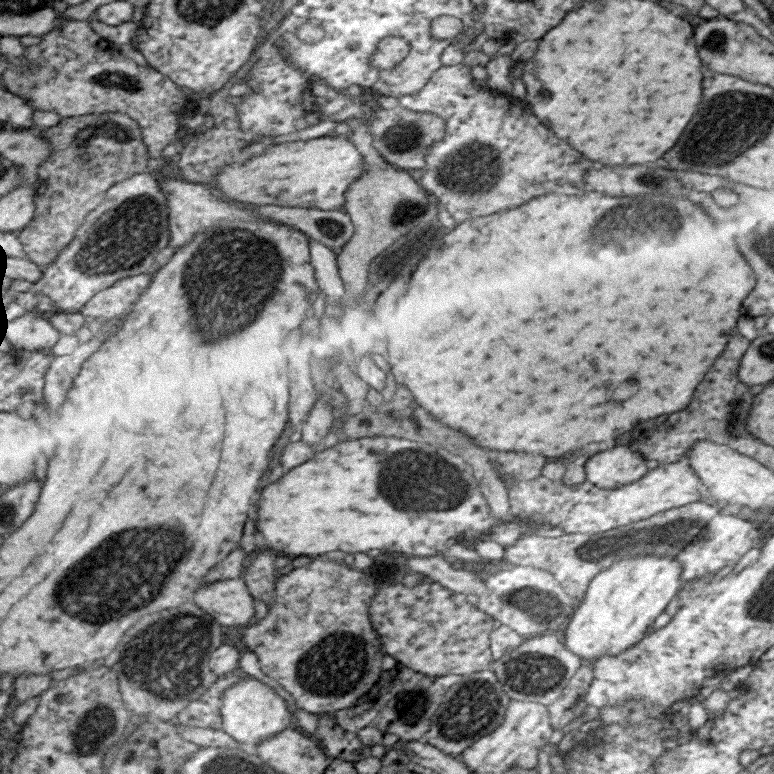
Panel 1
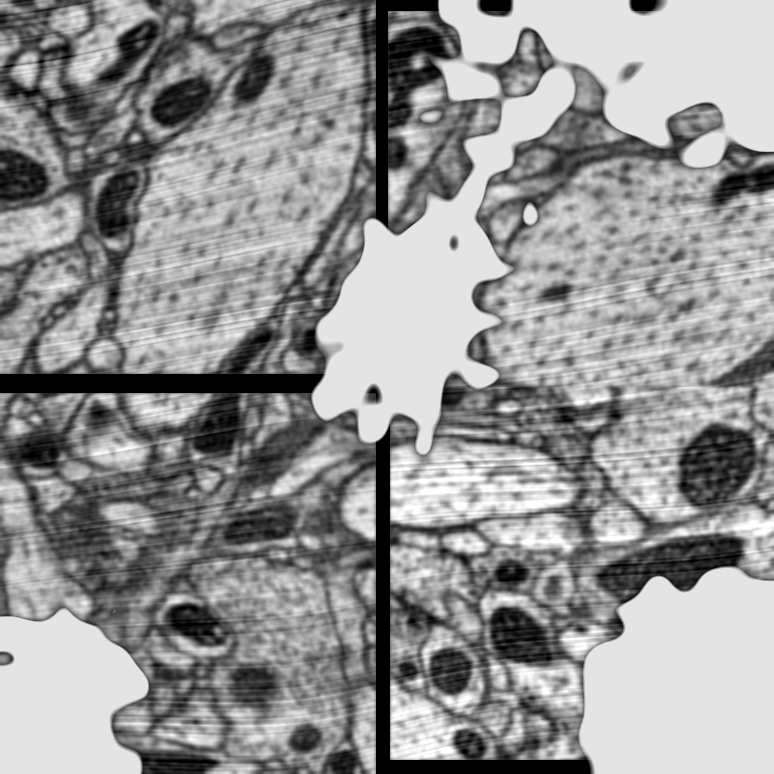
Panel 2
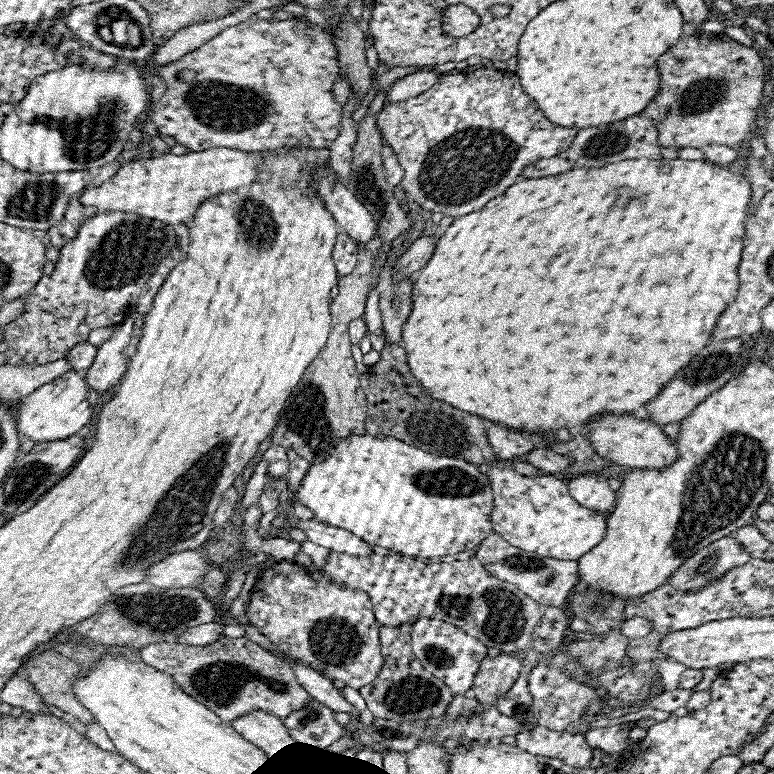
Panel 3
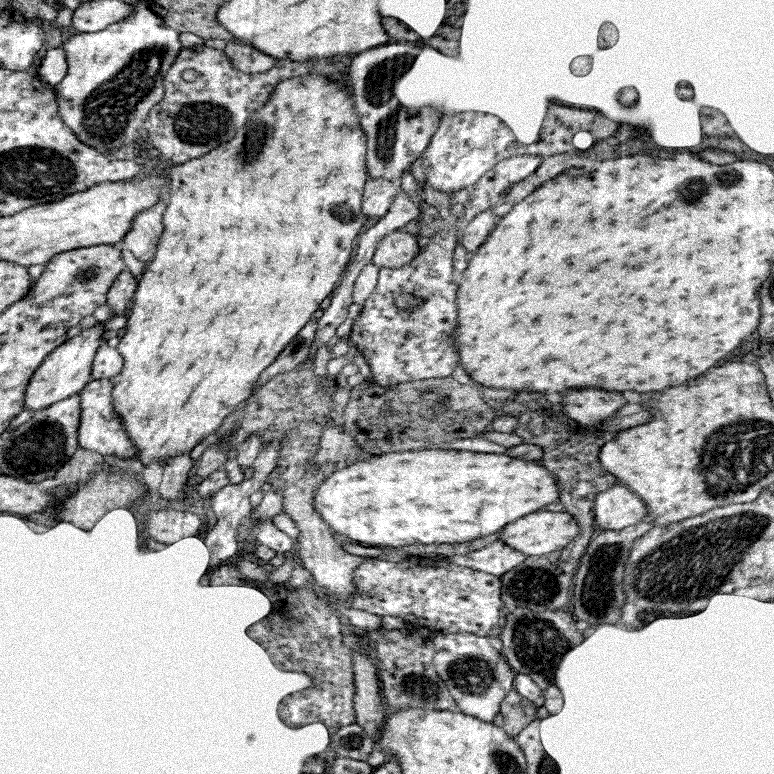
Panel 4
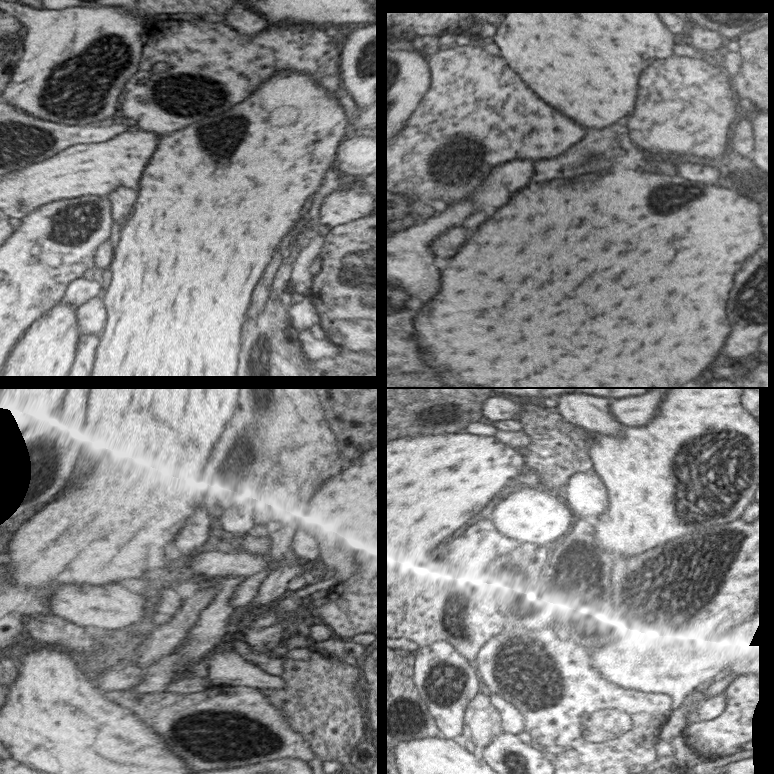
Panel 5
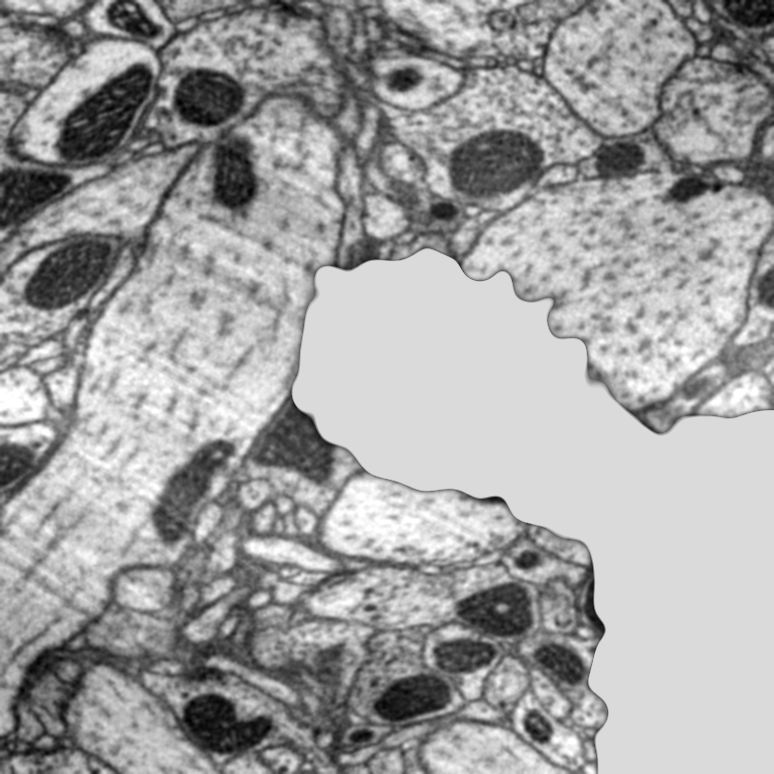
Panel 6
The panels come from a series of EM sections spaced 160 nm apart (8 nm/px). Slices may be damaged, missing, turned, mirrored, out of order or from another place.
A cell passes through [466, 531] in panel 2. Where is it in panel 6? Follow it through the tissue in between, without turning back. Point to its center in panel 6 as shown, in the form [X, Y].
[525, 563]

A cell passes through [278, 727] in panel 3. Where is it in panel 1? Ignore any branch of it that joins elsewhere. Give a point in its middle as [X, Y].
[251, 712]

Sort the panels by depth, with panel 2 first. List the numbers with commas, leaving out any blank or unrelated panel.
2, 4, 5, 6, 3, 1

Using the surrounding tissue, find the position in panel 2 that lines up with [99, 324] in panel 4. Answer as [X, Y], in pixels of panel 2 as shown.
[81, 316]

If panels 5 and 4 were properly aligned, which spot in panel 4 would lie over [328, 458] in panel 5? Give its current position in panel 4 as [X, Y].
[337, 448]

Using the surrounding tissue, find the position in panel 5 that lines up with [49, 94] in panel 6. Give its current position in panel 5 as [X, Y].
[18, 68]

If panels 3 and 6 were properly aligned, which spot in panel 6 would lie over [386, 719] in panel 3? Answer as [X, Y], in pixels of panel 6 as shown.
[381, 723]

